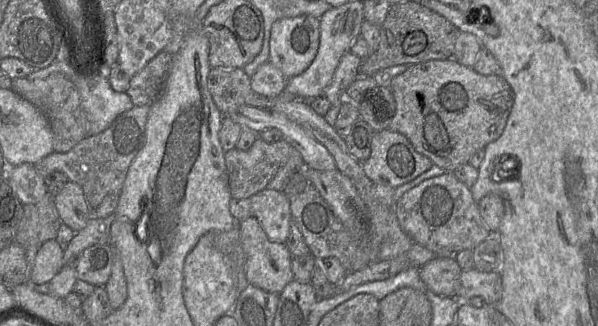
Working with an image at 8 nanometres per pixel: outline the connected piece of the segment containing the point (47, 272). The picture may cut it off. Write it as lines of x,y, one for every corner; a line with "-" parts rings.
45,241
39,248
31,270
31,283
49,283
63,267
64,251
56,241

